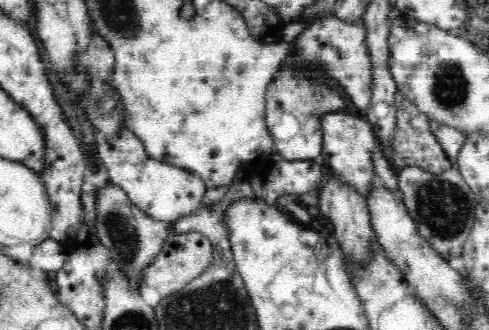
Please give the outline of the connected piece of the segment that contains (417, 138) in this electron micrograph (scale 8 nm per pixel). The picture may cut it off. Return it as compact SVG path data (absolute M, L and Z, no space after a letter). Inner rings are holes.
M397 91L394 99L394 105L397 107L398 127L393 141L393 154L391 154L391 157L387 155L394 169L401 171L409 165L414 165L435 175L449 171L452 166L451 162L445 154L445 150L439 144L439 140L431 133L430 120L427 116L421 113L401 92Z

